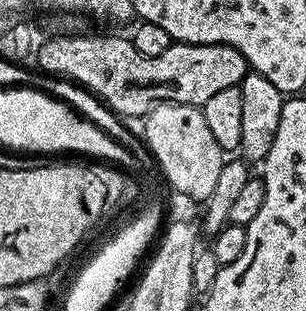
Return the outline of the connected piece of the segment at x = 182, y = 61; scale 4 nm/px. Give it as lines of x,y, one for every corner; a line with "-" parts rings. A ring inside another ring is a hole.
53,37
46,40
39,51
36,68
45,73
54,73
57,79
68,79
88,92
103,99
104,104
122,118
144,118
154,105
167,100
178,101
181,105
195,105
203,107
211,95
223,91
223,87
240,86
245,72
241,64
246,59
239,50
230,45
183,45
171,43
163,55
148,57
133,46
132,40
125,37

